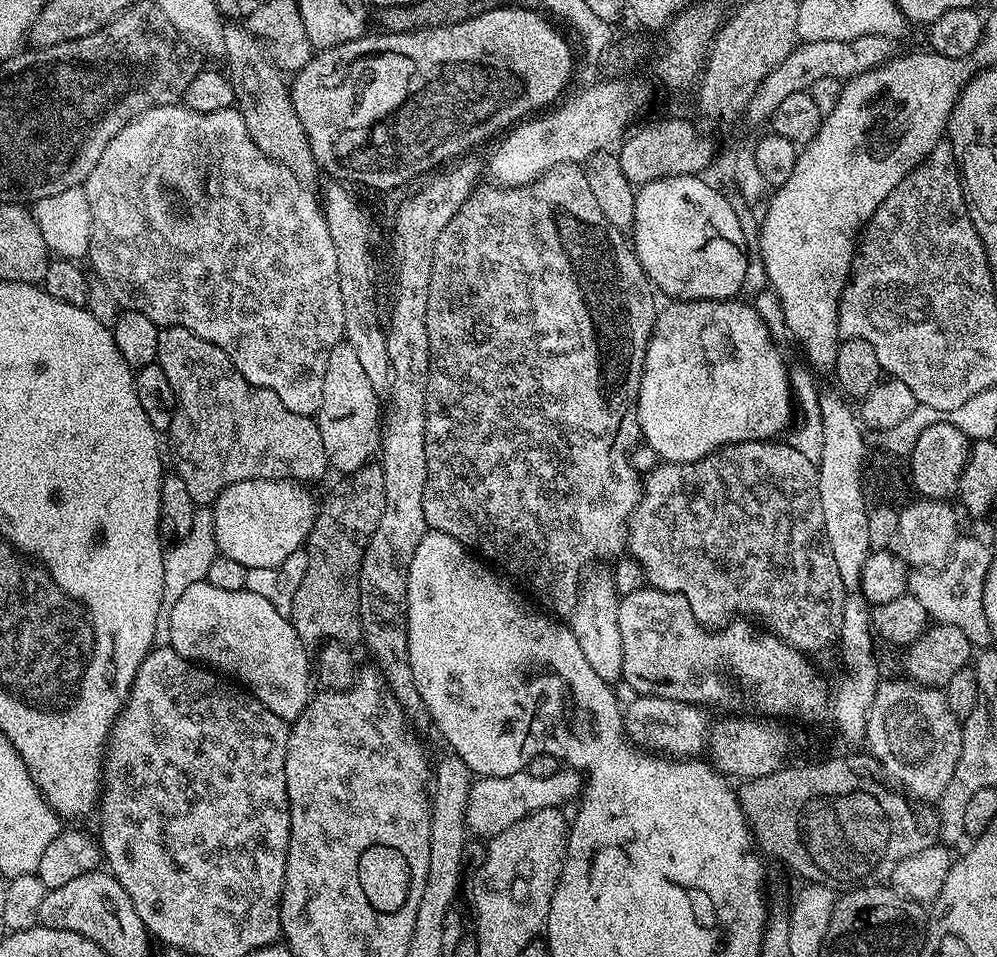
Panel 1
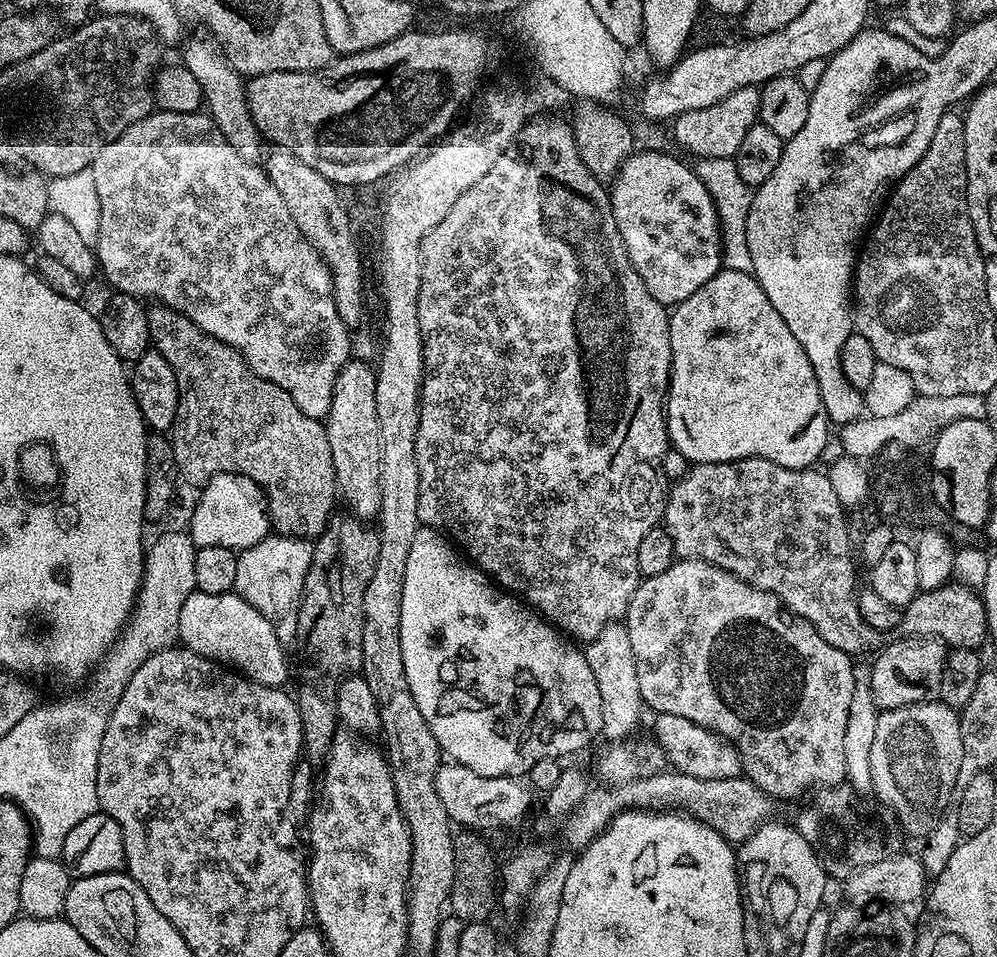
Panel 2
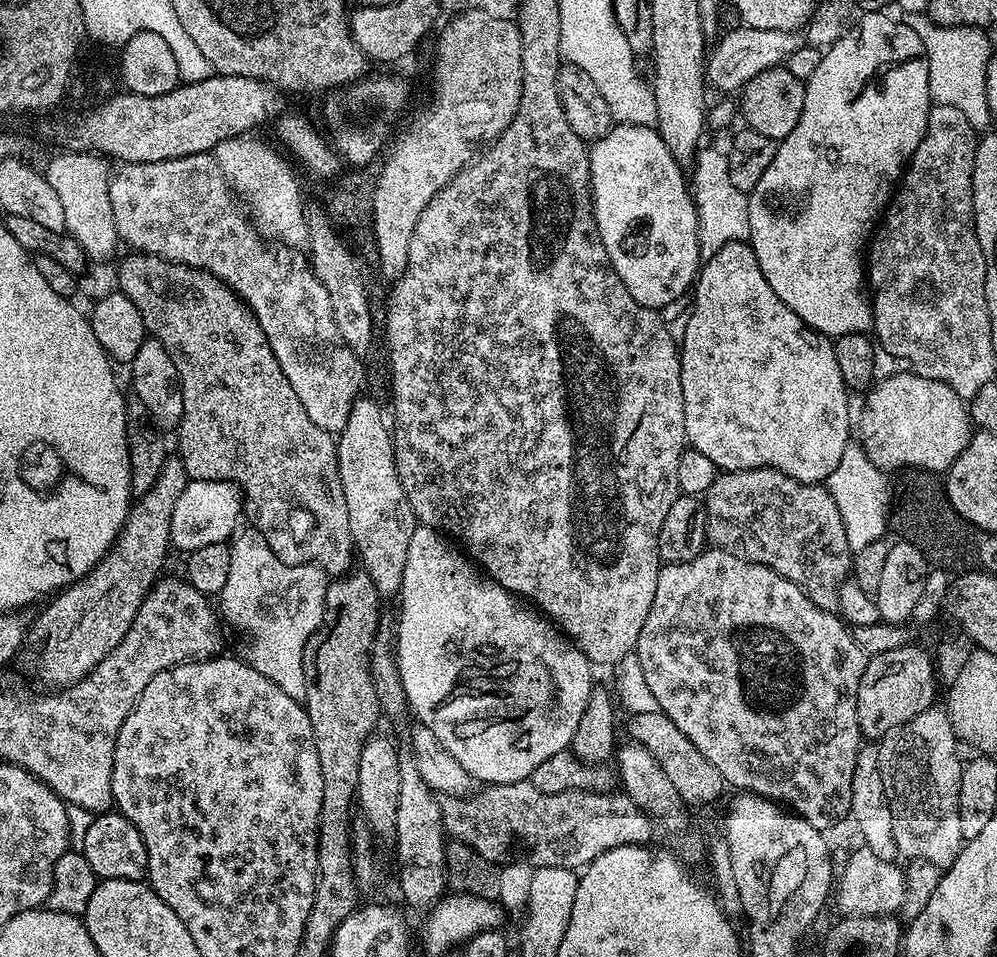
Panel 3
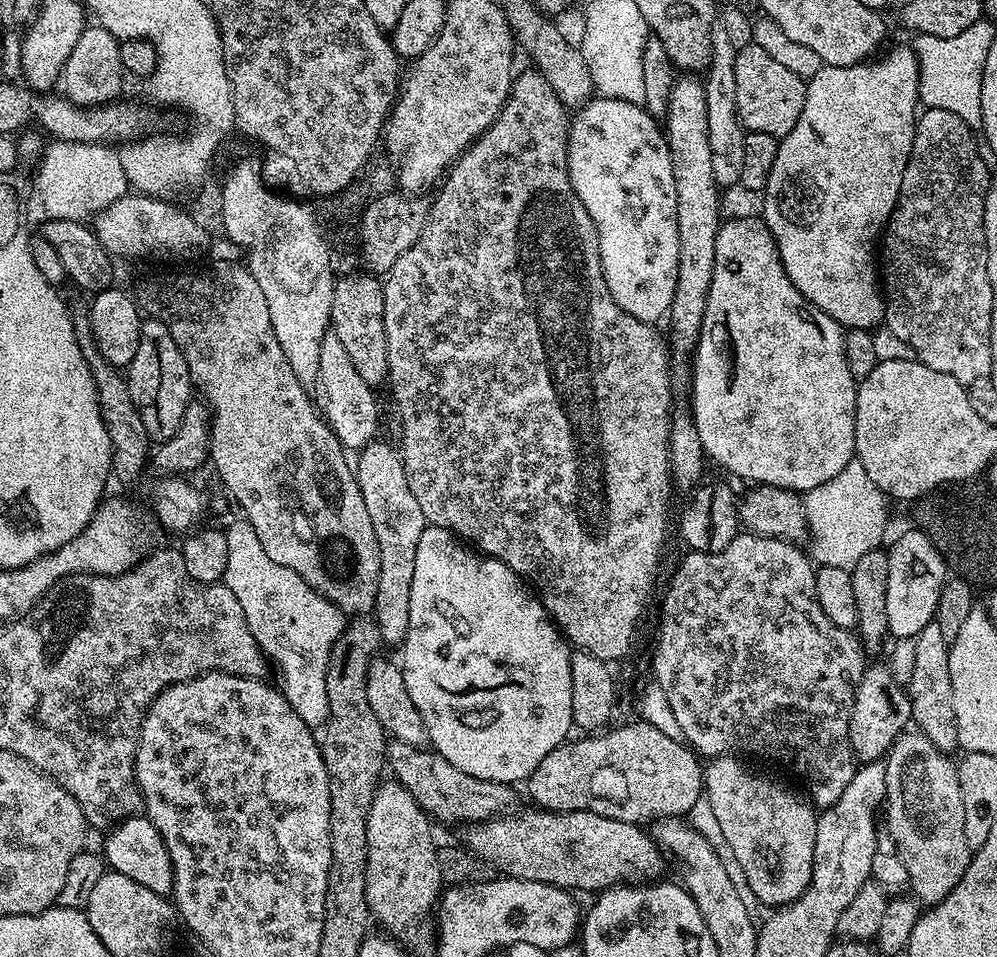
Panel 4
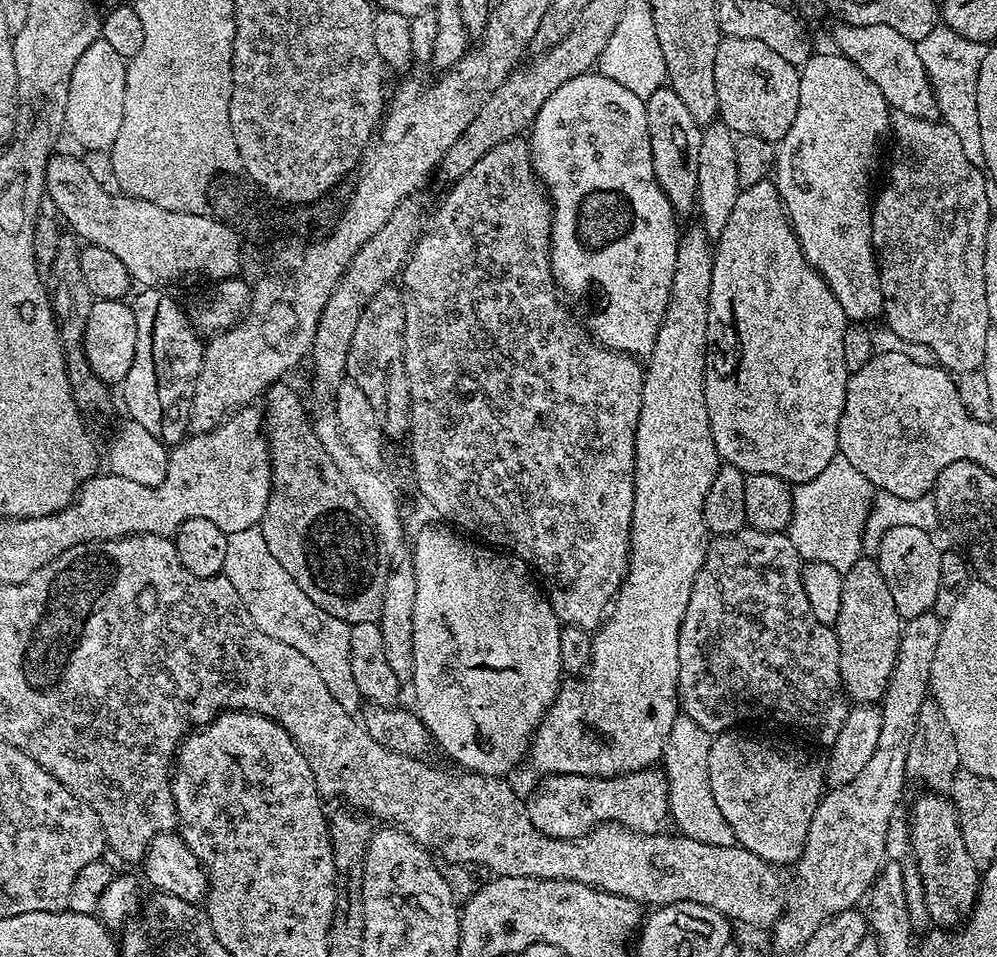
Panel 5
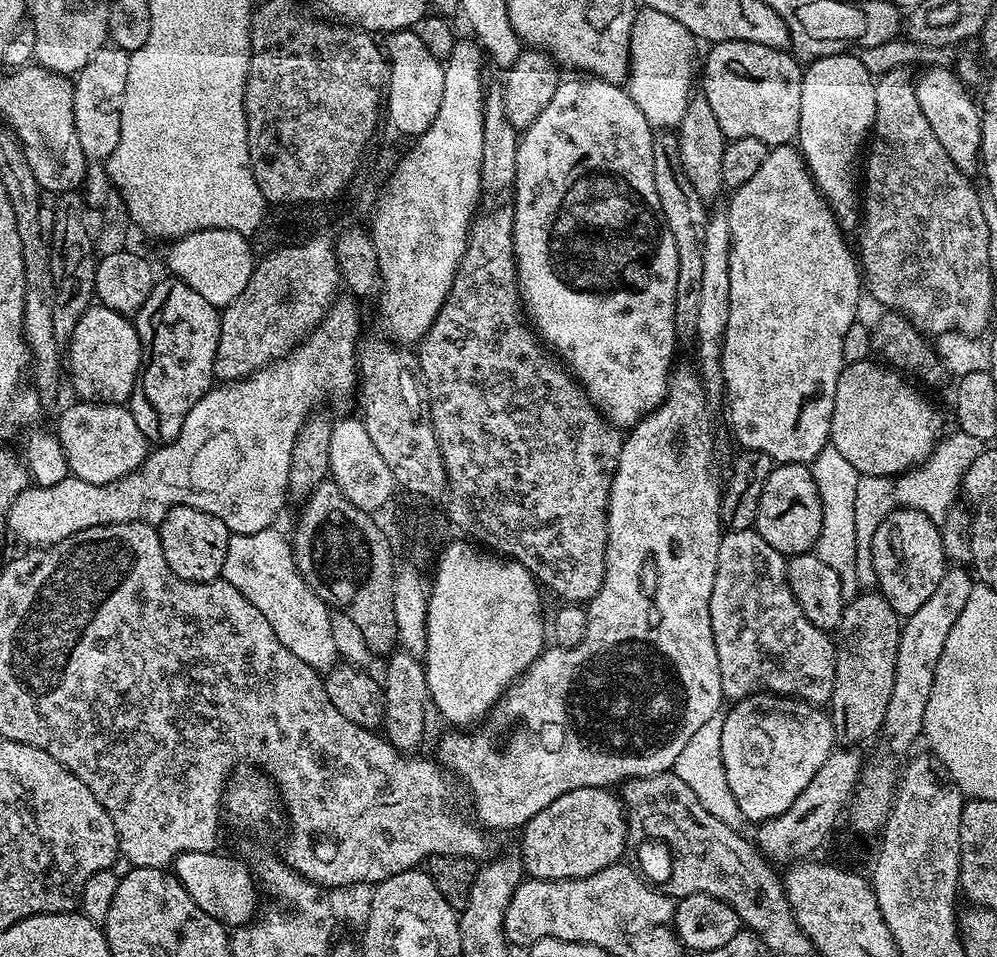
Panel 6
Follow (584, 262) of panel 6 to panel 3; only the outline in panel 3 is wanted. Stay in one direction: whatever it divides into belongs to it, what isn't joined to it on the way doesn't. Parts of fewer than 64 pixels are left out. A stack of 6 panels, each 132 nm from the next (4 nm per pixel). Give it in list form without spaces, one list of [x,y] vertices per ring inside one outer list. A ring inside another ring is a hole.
[[[617,123],[608,133],[591,145],[588,161],[590,162],[590,174],[592,175],[592,205],[596,215],[598,234],[602,238],[602,246],[606,246],[606,254],[610,258],[618,278],[622,278],[626,290],[630,290],[630,294],[634,294],[634,302],[638,302],[647,308],[664,310],[667,304],[674,303],[687,288],[689,291],[695,285],[696,277],[702,267],[700,242],[698,240],[698,226],[700,223],[696,213],[696,201],[692,199],[692,188],[685,169],[672,157],[672,151],[668,149],[666,142],[662,142],[662,138],[655,127],[647,128],[646,126],[621,123]]]

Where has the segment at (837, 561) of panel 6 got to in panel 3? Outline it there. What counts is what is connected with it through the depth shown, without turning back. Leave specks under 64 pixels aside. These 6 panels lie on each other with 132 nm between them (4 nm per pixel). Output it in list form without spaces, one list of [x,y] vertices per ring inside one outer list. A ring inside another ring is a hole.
[[[850,442],[842,452],[838,466],[824,481],[825,488],[838,506],[843,526],[846,527],[847,542],[854,552],[883,539],[887,533],[890,522],[891,491],[890,484],[887,484],[886,480],[885,473],[870,462],[863,445]]]

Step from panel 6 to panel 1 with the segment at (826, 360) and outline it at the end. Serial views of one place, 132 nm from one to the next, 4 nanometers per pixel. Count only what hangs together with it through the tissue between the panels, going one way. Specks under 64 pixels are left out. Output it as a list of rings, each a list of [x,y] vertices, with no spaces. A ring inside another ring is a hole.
[[[740,298],[730,300],[677,300],[668,302],[665,308],[663,305],[657,311],[656,325],[652,331],[650,342],[646,346],[642,380],[636,399],[636,413],[638,414],[643,443],[653,447],[661,461],[670,464],[694,462],[698,458],[717,452],[719,448],[725,448],[727,444],[750,442],[751,440],[770,440],[779,437],[779,432],[785,431],[784,433],[787,433],[789,431],[794,420],[794,393],[792,384],[788,380],[789,365],[784,364],[779,350],[776,349],[777,341],[768,331],[766,322],[762,322],[762,318],[757,314],[755,307],[751,303],[743,304],[742,301],[743,299]]]

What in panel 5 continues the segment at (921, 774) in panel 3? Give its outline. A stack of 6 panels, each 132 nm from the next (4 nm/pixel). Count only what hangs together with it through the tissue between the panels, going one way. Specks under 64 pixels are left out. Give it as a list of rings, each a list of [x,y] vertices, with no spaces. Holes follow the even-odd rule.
[[[928,794],[916,808],[914,844],[924,878],[924,901],[931,923],[940,930],[956,930],[971,916],[980,894],[981,869],[970,858],[966,842],[962,842],[960,813],[944,794]]]

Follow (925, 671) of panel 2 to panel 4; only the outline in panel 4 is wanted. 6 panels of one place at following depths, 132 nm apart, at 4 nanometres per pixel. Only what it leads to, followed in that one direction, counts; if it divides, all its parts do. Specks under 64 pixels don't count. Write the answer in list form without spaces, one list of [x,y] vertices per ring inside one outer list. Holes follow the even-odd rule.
[[[869,663],[854,694],[854,706],[850,710],[850,746],[860,762],[880,762],[887,757],[892,744],[909,727],[912,719],[912,707],[908,701],[905,685],[896,681],[896,676],[884,664]]]

